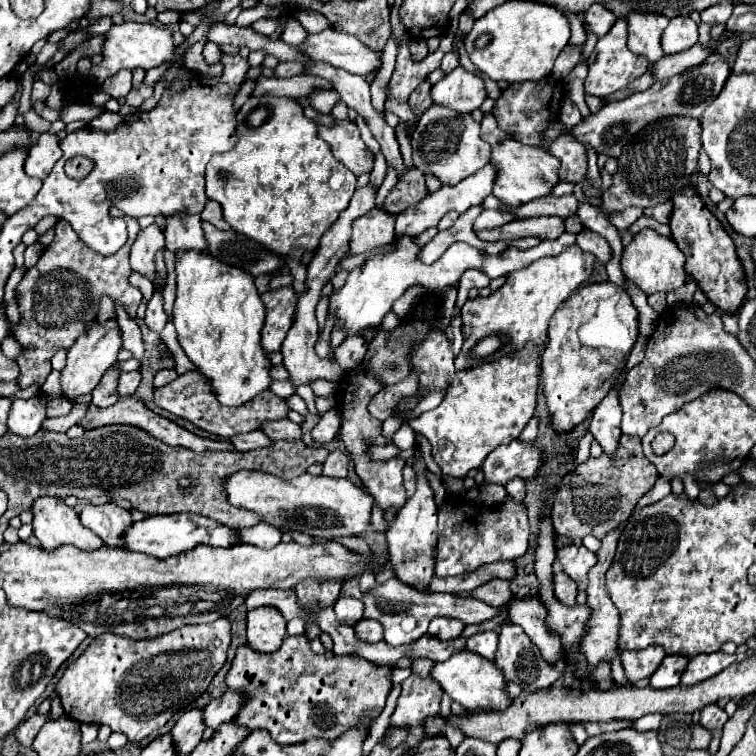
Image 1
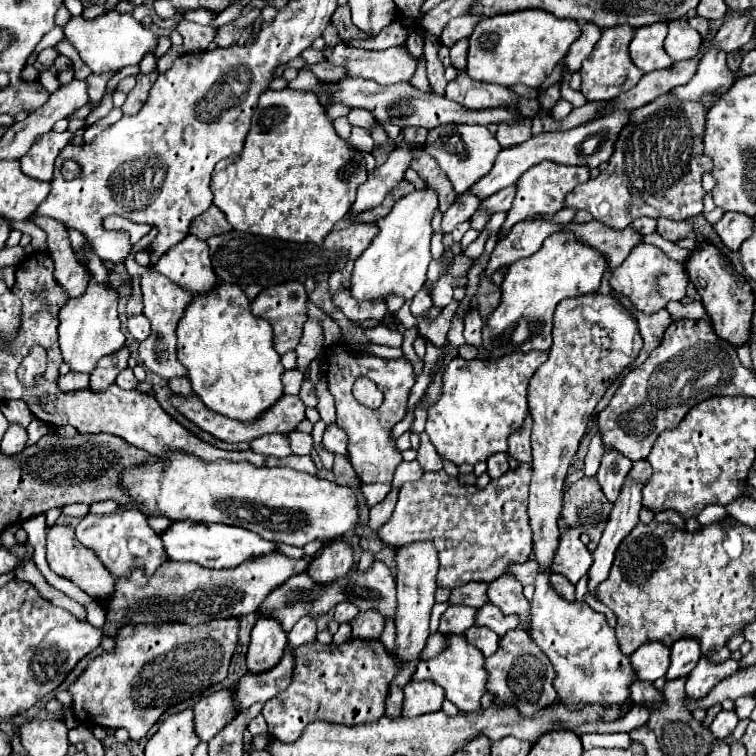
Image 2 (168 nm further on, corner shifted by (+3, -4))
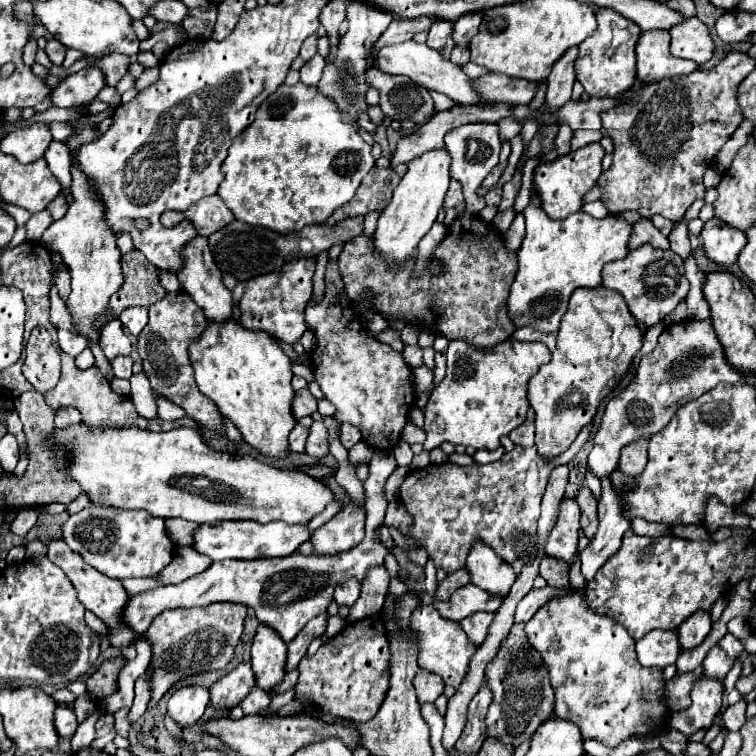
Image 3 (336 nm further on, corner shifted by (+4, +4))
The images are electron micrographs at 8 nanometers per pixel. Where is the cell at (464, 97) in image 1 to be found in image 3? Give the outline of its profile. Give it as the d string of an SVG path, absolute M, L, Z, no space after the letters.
M485 74L475 80L475 88L479 88L479 96L483 100L503 100L507 104L529 104L539 90L537 82L513 78L507 74Z

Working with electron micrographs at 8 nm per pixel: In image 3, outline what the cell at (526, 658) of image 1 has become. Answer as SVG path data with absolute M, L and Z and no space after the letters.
M515 624L503 640L499 654L487 666L487 684L493 690L493 702L489 706L485 724L487 724L487 738L499 738L503 744L521 746L529 740L537 726L553 716L555 696L549 684L549 672L535 648L531 648L523 624Z

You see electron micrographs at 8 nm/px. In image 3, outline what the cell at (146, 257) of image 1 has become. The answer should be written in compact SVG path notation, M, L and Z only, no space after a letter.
M185 292L167 294L159 304L153 304L149 308L149 322L139 334L137 352L143 362L143 372L147 374L155 394L181 406L197 426L215 432L215 436L223 436L225 434L223 416L219 414L215 402L199 392L193 378L189 352L187 352L189 344L203 334L205 326L207 326L207 320L203 316L203 310L191 300L189 294Z

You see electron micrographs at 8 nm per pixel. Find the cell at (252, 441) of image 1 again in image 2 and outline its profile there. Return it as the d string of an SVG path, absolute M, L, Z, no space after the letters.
M284 434L260 436L250 442L250 450L256 454L266 454L266 456L276 456L276 458L284 458L292 454L292 450L288 448L288 438Z

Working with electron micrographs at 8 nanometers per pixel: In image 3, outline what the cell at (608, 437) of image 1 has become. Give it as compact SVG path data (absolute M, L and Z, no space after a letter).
M607 476L607 480L601 482L603 494L599 500L599 530L595 538L589 542L585 550L579 552L581 560L581 574L591 580L595 572L607 562L609 556L613 556L619 550L623 534L629 530L629 520L623 520L623 514L619 512L619 496Z

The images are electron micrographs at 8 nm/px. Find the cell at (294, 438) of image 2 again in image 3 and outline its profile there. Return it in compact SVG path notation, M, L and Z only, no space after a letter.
M313 422L311 436L307 438L305 452L315 460L321 460L321 458L329 456L329 430L323 422Z

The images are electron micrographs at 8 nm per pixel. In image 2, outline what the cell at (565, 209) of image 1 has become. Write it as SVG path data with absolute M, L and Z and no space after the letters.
M668 94L634 110L630 124L620 132L608 168L598 178L576 186L566 196L564 208L586 210L614 230L624 230L640 216L686 220L700 214L706 196L700 178L712 168L712 162L702 154L704 118L704 108L684 104Z

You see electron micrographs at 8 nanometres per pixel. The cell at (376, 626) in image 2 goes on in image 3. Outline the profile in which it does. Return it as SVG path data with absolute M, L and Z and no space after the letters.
M385 564L373 566L367 570L363 582L361 582L361 596L359 600L351 606L351 622L355 620L363 620L367 616L375 616L381 612L385 596L387 596L387 588L389 588L389 572L385 568Z

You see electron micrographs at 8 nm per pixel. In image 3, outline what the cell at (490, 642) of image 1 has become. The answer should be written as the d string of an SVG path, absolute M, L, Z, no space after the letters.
M475 612L473 616L461 620L461 628L469 636L469 640L479 646L483 642L483 636L487 636L487 628L489 628L491 620L493 620L493 614L489 614L489 612Z

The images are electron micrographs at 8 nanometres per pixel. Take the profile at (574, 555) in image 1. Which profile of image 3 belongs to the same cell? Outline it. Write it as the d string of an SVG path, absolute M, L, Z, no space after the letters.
M565 498L559 506L559 516L555 526L549 532L545 554L547 556L559 556L567 564L573 562L573 556L577 554L577 540L579 540L579 506L575 500Z

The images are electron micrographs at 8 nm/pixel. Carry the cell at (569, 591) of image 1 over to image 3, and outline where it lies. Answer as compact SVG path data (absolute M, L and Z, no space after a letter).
M543 556L541 564L539 564L539 574L547 580L549 586L555 586L555 588L569 586L569 564L559 558Z

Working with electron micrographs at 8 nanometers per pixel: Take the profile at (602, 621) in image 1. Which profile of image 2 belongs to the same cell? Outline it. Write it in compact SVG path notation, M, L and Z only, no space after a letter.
M626 480L622 486L622 492L614 504L614 510L610 514L610 520L606 524L606 530L604 530L596 550L592 552L594 564L588 570L588 592L594 598L596 598L598 584L608 578L618 544L638 524L640 506L642 506L642 484Z

